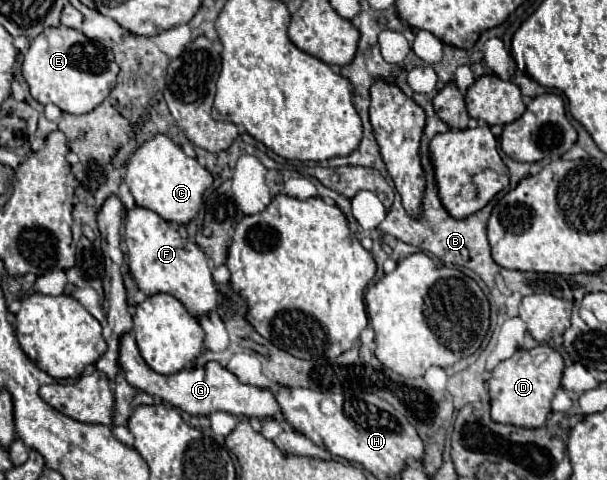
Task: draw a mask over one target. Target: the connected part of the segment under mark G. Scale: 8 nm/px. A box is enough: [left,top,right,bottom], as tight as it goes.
[118,334,282,422]

